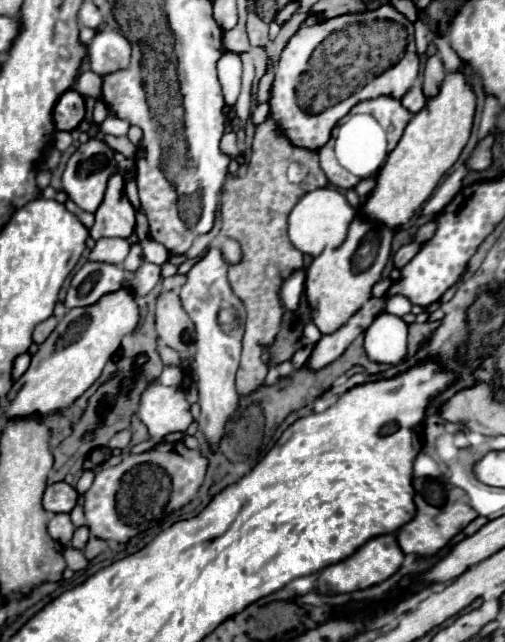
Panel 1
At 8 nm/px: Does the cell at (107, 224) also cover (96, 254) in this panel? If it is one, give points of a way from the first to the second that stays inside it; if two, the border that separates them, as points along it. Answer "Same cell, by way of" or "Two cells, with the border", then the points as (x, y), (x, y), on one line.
Two cells, with the border (93, 242), (99, 239), (103, 239), (103, 237), (113, 239), (129, 239)

